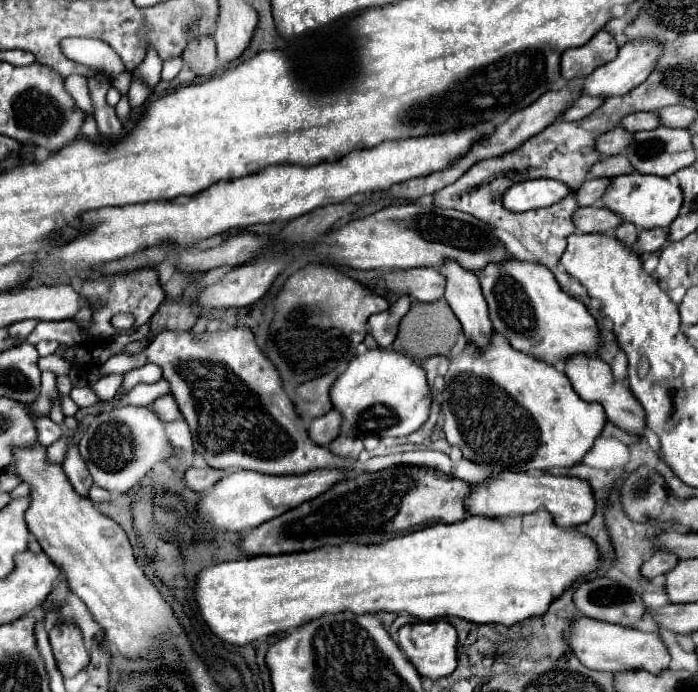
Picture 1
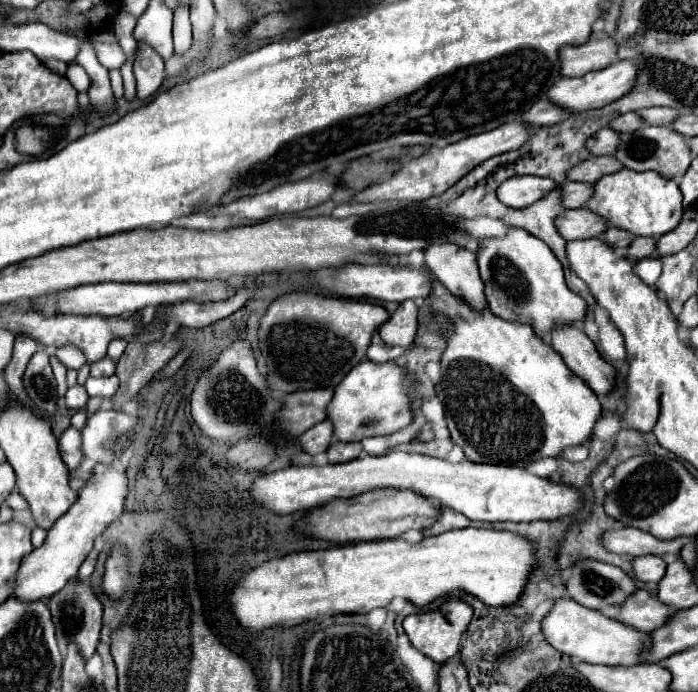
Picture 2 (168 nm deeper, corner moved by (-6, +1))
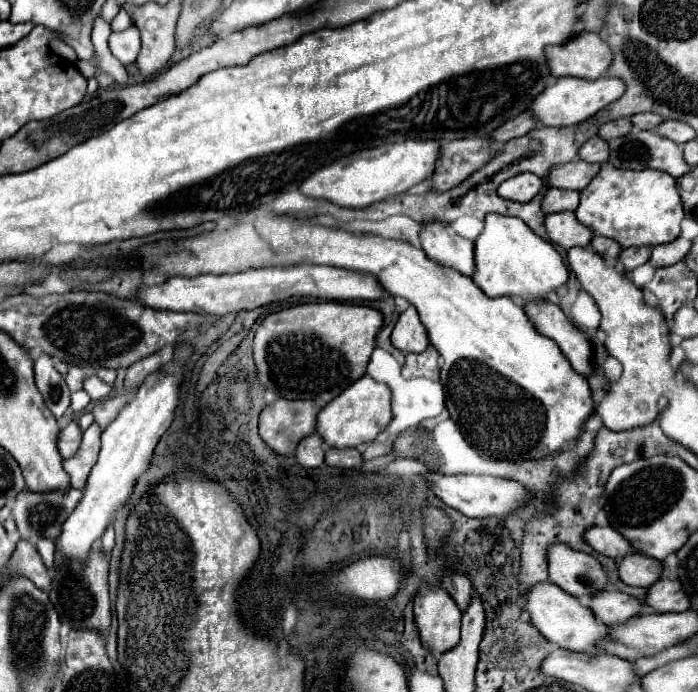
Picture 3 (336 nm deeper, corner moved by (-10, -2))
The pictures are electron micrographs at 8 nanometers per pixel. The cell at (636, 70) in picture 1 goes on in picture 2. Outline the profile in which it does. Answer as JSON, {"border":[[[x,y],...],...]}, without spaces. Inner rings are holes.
{"border":[[[620,60],[604,70],[598,70],[598,72],[588,72],[584,76],[578,76],[578,78],[558,78],[552,88],[548,90],[548,98],[554,102],[554,104],[560,104],[562,108],[566,110],[572,110],[572,112],[584,112],[584,110],[590,110],[590,108],[602,108],[618,98],[622,98],[624,94],[628,94],[632,90],[632,86],[636,84],[636,64],[634,62],[628,62],[628,60]]]}

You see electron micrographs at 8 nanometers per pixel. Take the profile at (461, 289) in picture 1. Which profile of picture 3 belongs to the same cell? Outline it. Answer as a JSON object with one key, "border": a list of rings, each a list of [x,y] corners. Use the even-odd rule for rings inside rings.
{"border":[[[424,221],[420,231],[420,243],[426,255],[440,265],[458,269],[462,275],[472,275],[474,271],[474,243],[460,237],[450,223]]]}

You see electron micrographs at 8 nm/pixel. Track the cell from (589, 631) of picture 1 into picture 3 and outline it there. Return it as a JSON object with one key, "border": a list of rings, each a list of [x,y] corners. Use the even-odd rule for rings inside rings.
{"border":[[[554,583],[544,585],[532,585],[526,593],[526,613],[530,617],[530,623],[552,643],[556,643],[562,649],[568,651],[580,651],[580,653],[596,653],[596,643],[606,637],[608,629],[604,623],[598,623],[596,617],[588,607],[584,607],[576,597],[570,593],[564,593]]]}

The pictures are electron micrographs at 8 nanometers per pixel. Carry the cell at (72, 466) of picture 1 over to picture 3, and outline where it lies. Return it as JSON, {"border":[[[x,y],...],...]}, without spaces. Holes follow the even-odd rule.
{"border":[[[70,421],[70,423],[60,431],[60,435],[58,435],[58,451],[60,451],[60,455],[62,455],[64,459],[72,457],[72,455],[78,451],[80,439],[82,439],[80,427],[78,427],[74,421]]]}

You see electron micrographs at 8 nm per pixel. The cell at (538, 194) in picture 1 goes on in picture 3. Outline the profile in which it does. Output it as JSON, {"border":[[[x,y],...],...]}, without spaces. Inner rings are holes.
{"border":[[[522,173],[522,175],[506,179],[498,187],[498,195],[502,199],[512,199],[512,201],[518,201],[518,203],[526,203],[526,201],[532,201],[538,195],[542,185],[544,185],[544,181],[540,177],[536,177],[532,173]]]}

